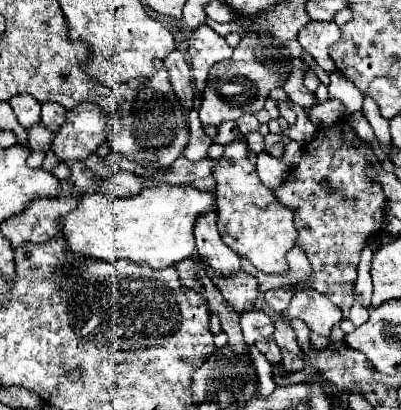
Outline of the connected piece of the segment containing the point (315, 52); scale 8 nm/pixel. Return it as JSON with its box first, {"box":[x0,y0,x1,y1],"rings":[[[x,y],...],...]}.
{"box":[297,22,339,74],"rings":[[[307,22],[299,30],[297,40],[305,48],[305,52],[317,62],[317,66],[331,74],[337,68],[329,56],[329,46],[339,40],[339,36],[339,26],[335,22]]]}

